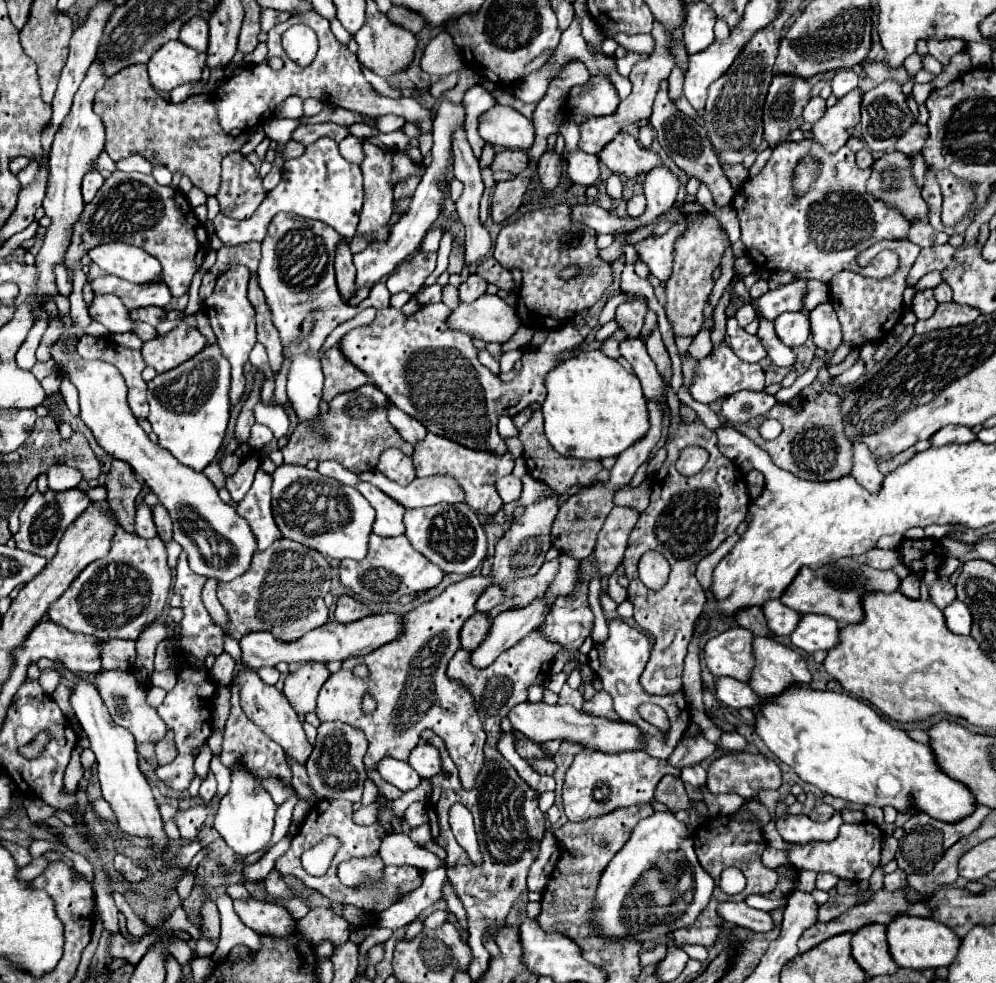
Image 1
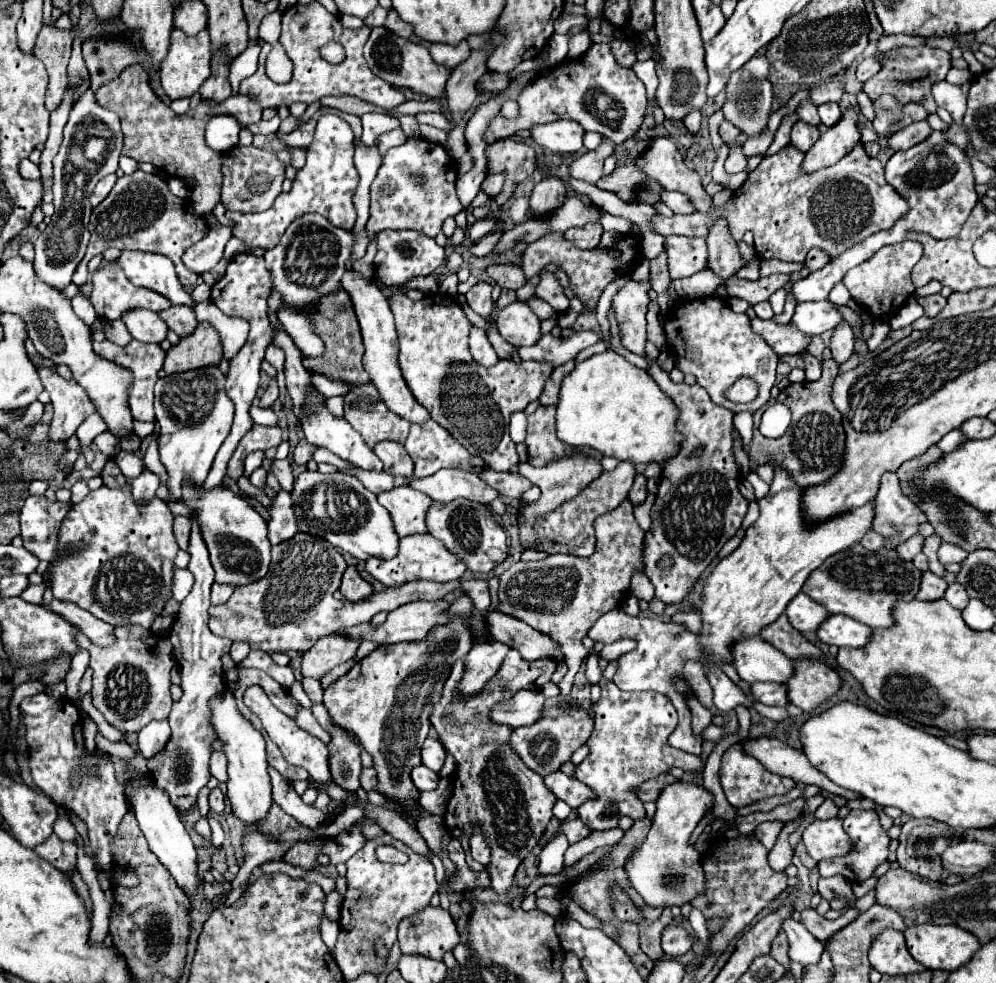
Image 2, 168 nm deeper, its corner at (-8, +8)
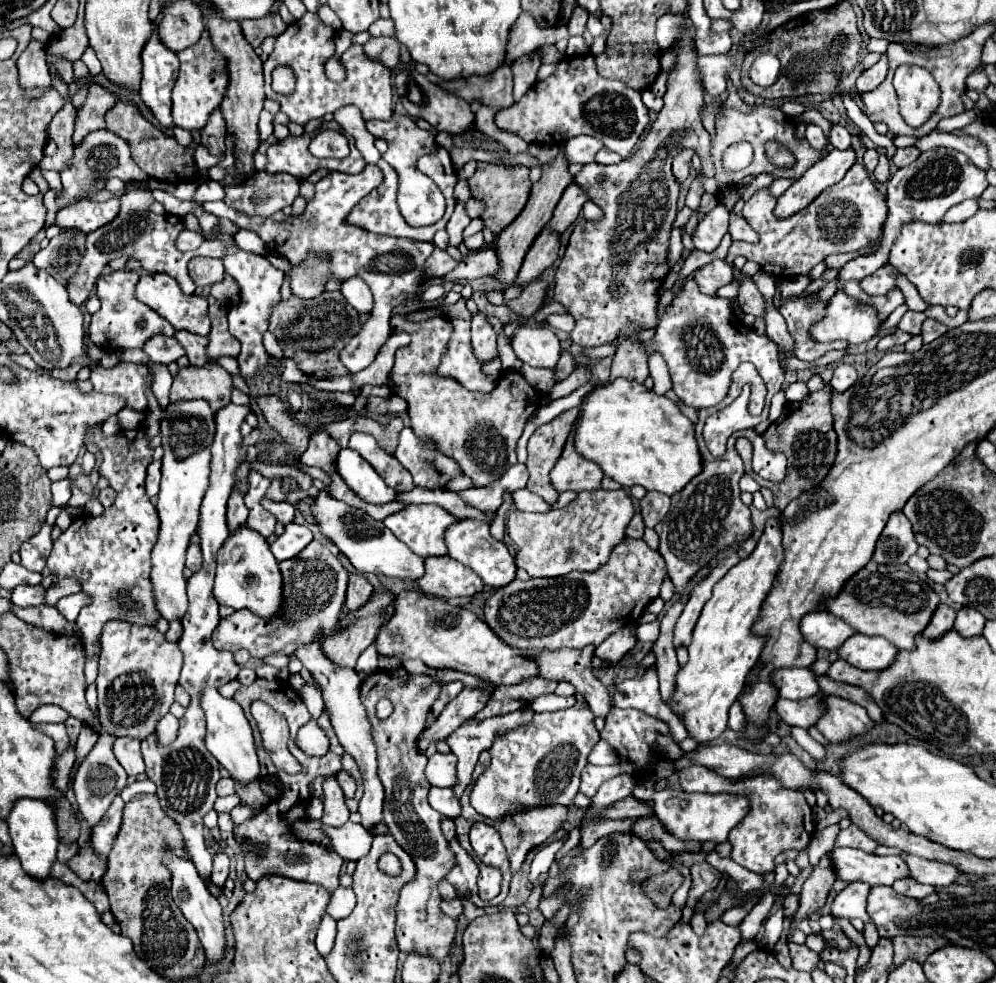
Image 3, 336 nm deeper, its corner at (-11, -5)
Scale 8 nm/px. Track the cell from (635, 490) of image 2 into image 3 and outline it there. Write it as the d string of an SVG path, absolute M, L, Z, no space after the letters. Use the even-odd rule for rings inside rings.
M636 512L634 518L630 520L628 528L626 528L626 536L630 536L630 538L642 538L642 534L644 534L644 520L642 520L640 512Z

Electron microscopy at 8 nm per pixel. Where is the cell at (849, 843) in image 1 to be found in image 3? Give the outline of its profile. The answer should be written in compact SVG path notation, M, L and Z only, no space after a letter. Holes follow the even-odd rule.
M850 826L846 830L840 830L836 838L836 846L858 846L866 852L874 852L878 848L878 842L874 842L870 836L866 836L858 826Z

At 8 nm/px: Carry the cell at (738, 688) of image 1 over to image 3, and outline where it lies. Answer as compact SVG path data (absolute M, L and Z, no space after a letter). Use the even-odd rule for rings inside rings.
M816 696L804 698L802 702L790 702L786 698L776 698L774 710L786 724L810 728L816 724L818 716L822 716L824 706L822 706L822 702L818 702Z

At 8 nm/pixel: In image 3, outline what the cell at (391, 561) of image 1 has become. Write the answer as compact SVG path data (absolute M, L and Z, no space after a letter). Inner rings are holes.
M450 556L424 558L426 574L414 580L414 590L434 598L472 596L484 588L484 582L470 568Z

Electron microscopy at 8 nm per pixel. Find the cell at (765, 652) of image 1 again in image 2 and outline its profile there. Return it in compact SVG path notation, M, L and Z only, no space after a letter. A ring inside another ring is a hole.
M795 661L795 677L787 681L787 693L793 705L811 713L841 687L841 677L827 665L815 665L813 661Z

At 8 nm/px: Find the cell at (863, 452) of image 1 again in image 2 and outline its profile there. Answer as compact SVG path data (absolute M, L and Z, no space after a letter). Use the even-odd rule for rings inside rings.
M885 473L875 499L873 531L883 535L885 549L897 549L903 541L917 533L917 527L925 523L923 513L913 505L909 497L901 493L895 473Z

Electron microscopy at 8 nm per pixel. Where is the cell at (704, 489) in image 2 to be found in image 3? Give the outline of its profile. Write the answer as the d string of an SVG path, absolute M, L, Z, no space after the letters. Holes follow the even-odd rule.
M698 410L698 422L696 422L696 440L700 446L702 454L702 472L692 478L680 492L672 496L672 510L666 514L666 518L654 528L660 536L660 546L658 552L666 560L668 566L668 576L674 584L674 592L682 594L690 580L696 576L698 570L710 564L712 558L716 558L722 550L732 548L734 544L744 542L746 538L752 536L752 518L750 518L750 508L742 504L740 500L740 488L738 480L744 474L744 464L742 458L736 452L736 438L746 437L742 434L744 430L735 432L728 439L728 448L724 456L714 458L702 438L702 426L704 420L714 412L710 410Z

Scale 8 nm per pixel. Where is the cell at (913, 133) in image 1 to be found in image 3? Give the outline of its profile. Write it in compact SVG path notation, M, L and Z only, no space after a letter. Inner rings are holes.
M908 146L908 148L898 148L896 154L892 156L892 162L902 168L902 166L908 166L910 162L914 162L916 158L920 156L920 150L916 146Z

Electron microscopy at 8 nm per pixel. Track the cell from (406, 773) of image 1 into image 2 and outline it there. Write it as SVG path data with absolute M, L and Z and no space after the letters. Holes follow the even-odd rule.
M425 765L415 767L411 777L413 777L413 783L415 783L415 787L419 791L433 791L437 787L437 783L439 783L439 775L435 771L427 769Z

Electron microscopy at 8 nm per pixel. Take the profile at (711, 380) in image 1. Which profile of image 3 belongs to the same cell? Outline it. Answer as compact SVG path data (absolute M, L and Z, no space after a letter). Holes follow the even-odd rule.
M692 278L686 282L684 292L666 308L654 340L644 344L644 348L648 354L660 352L664 356L676 396L694 408L720 404L728 394L732 372L740 366L740 362L752 362L768 388L766 408L762 412L762 420L766 420L770 398L784 382L784 370L778 364L776 344L766 336L758 336L752 328L744 328L734 316L728 300L702 294Z

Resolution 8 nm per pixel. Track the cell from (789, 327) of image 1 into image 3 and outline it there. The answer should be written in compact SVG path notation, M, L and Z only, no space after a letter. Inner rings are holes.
M836 292L826 304L826 314L810 326L810 336L816 342L846 340L848 344L860 344L878 334L878 326L880 322L870 306Z

